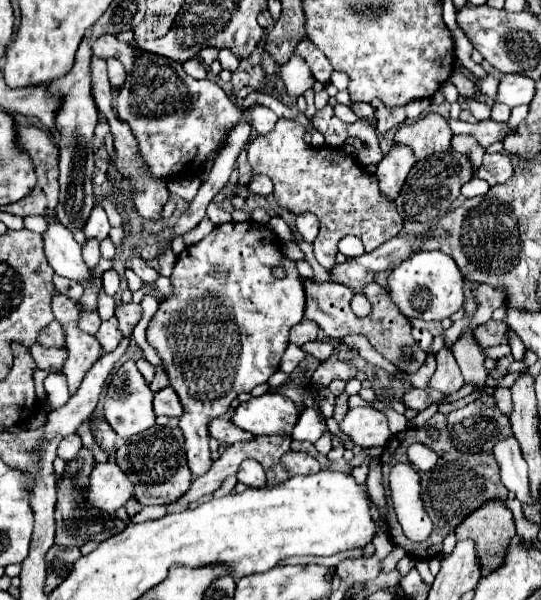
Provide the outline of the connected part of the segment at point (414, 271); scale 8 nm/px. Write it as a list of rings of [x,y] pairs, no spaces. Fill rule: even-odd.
[[[419,251],[411,259],[397,265],[389,277],[387,287],[393,303],[407,319],[445,319],[463,307],[463,275],[459,267],[441,251]]]

